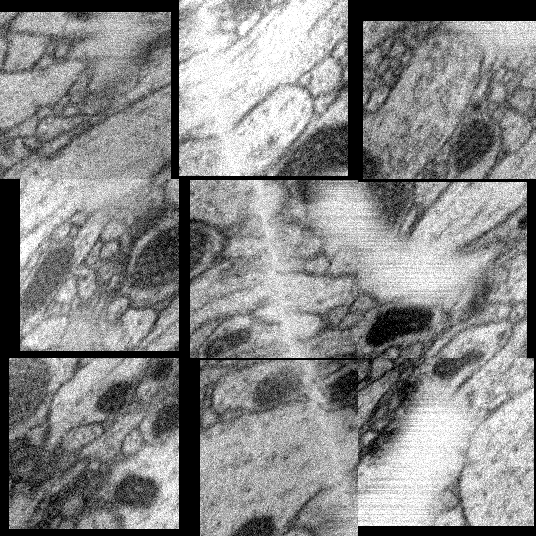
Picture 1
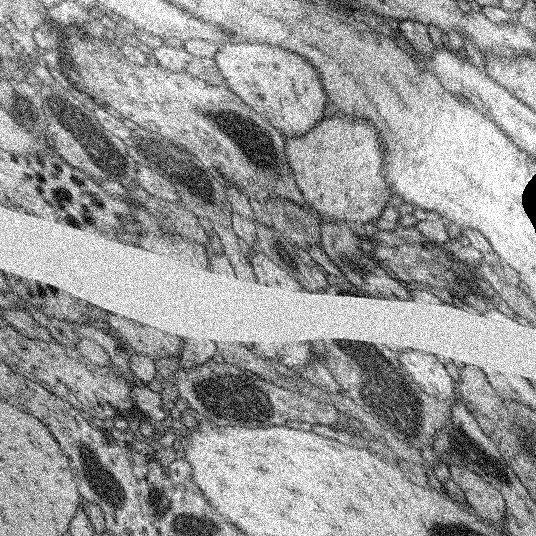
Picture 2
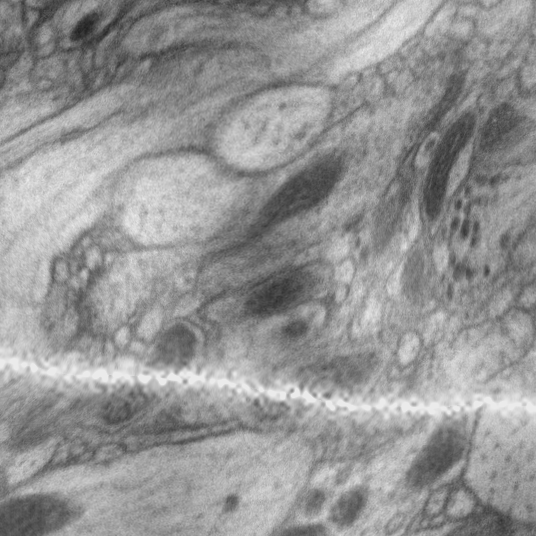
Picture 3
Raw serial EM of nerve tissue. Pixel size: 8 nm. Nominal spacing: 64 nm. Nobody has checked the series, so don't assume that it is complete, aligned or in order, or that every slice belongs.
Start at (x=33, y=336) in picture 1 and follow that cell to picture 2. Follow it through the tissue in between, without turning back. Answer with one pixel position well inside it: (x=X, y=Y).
(x=506, y=382)

